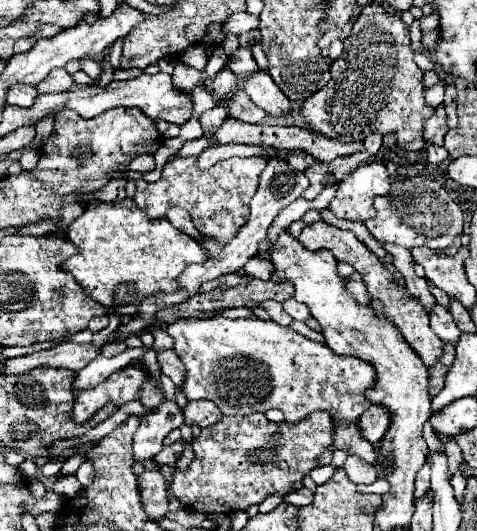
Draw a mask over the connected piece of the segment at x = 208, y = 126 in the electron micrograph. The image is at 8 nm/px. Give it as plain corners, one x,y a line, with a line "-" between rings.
217,105
217,107
209,109
209,111
205,111
205,113
199,117
199,121
201,121
201,125
203,125
205,131
213,131
215,127
219,127
219,125
223,123
225,117
227,117
227,109
221,107
221,105

